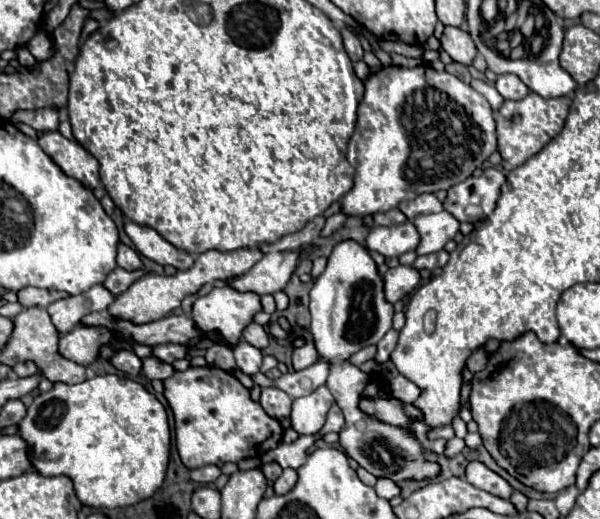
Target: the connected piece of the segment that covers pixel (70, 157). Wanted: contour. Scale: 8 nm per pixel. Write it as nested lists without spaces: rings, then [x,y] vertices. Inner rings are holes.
[[[59,130],[43,132],[39,136],[39,146],[67,172],[67,176],[79,180],[85,188],[97,188],[99,180],[99,162],[89,154],[77,140],[67,140]]]

